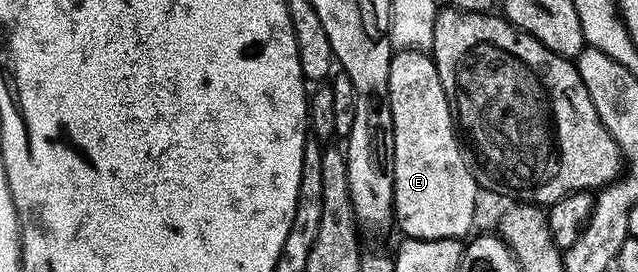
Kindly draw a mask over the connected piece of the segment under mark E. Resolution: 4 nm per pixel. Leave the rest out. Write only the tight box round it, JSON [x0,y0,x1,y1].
[390,51,480,241]

